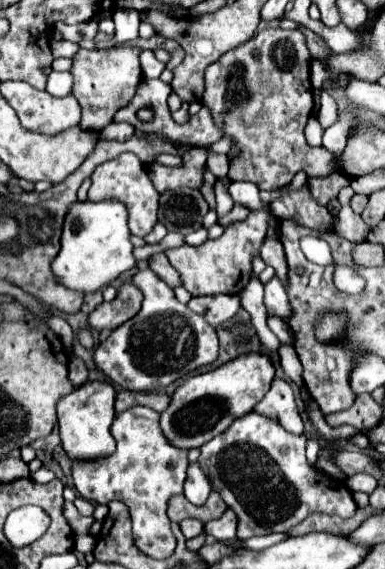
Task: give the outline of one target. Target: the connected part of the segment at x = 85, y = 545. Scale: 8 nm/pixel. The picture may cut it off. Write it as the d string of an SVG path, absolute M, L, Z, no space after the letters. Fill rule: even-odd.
M82 535L82 537L76 537L76 541L74 541L74 547L80 553L92 553L94 545L96 545L96 539L92 535Z

